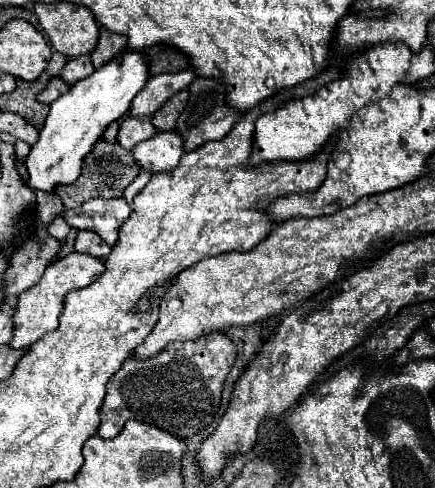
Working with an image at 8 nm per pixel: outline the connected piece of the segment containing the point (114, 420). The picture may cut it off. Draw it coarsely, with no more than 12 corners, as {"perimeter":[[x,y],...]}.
{"perimeter":[[221,332],[129,356],[101,438],[133,418],[191,438],[215,420],[237,356]]}

